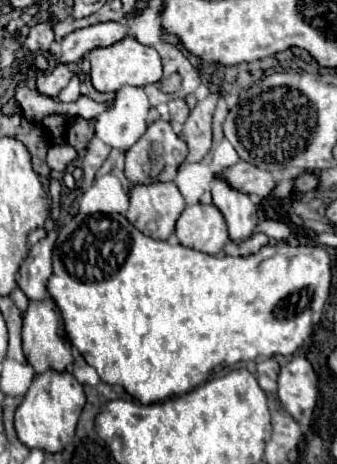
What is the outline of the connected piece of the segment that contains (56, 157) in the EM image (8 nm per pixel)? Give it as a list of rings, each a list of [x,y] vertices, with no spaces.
[[[54,144],[48,150],[48,166],[52,170],[64,172],[66,166],[76,158],[76,150],[70,144]]]

